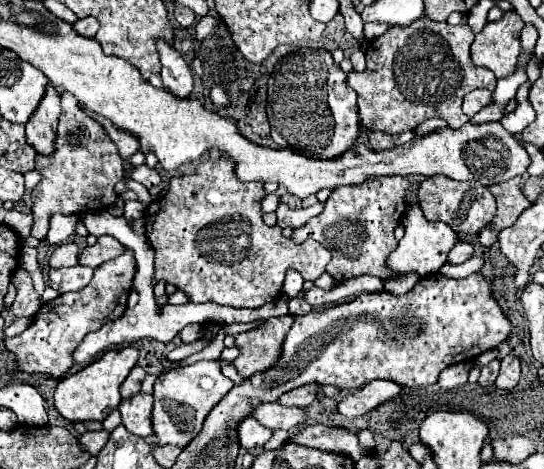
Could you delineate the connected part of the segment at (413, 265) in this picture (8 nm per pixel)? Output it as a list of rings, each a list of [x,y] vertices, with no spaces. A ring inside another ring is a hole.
[[[418,205],[410,207],[406,217],[402,219],[402,225],[406,227],[406,235],[400,239],[398,249],[390,255],[390,265],[398,275],[404,275],[408,271],[416,271],[422,277],[434,275],[438,273],[438,269],[446,263],[450,249],[458,243],[458,233],[446,225],[446,223],[430,223],[426,221],[426,217],[422,215],[422,209]]]

